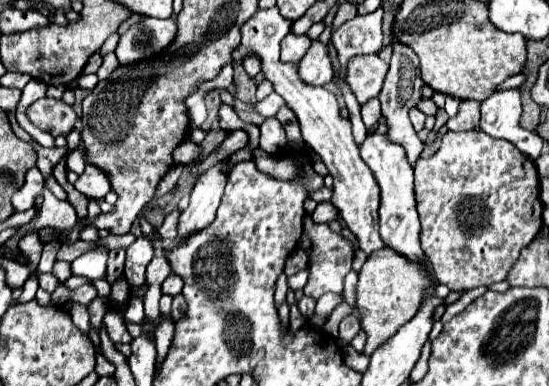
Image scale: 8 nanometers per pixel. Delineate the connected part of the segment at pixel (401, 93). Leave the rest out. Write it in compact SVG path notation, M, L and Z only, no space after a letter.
M392 35L392 59L390 59L390 71L386 75L386 81L384 81L384 87L380 91L380 103L382 103L382 115L386 117L388 121L388 137L396 143L400 143L404 149L406 149L406 155L408 155L408 161L414 165L420 151L422 151L422 141L418 139L416 131L412 129L412 123L408 119L408 109L414 107L422 95L420 95L420 89L424 85L424 81L420 79L420 67L418 67L418 57L416 53L412 51L412 47L406 47L404 43L398 43L396 37Z

